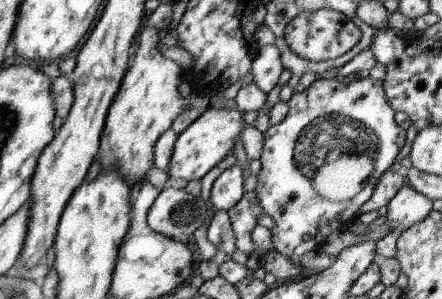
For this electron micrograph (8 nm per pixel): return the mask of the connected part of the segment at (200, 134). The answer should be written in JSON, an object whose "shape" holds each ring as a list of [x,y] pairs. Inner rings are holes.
{"shape":[[[208,107],[206,111],[198,112],[196,120],[177,137],[167,174],[169,177],[187,182],[201,180],[211,168],[215,168],[233,150],[237,138],[241,136],[245,127],[243,113],[237,108]]]}

